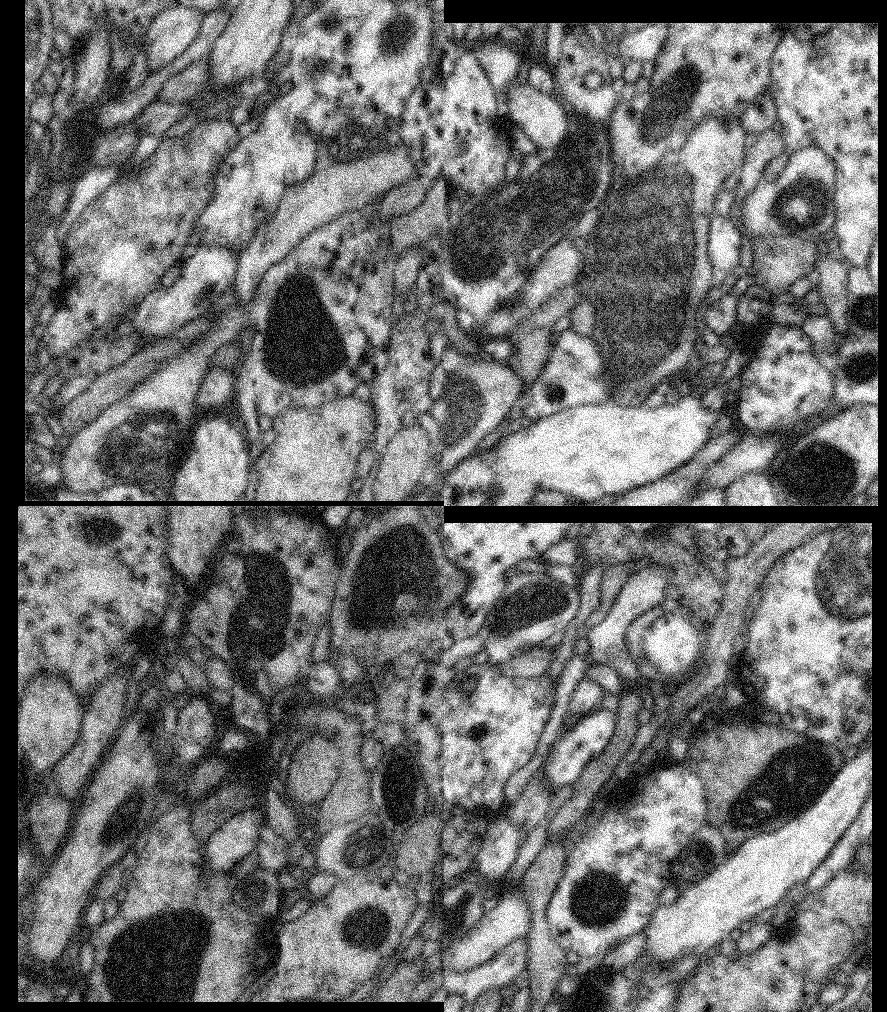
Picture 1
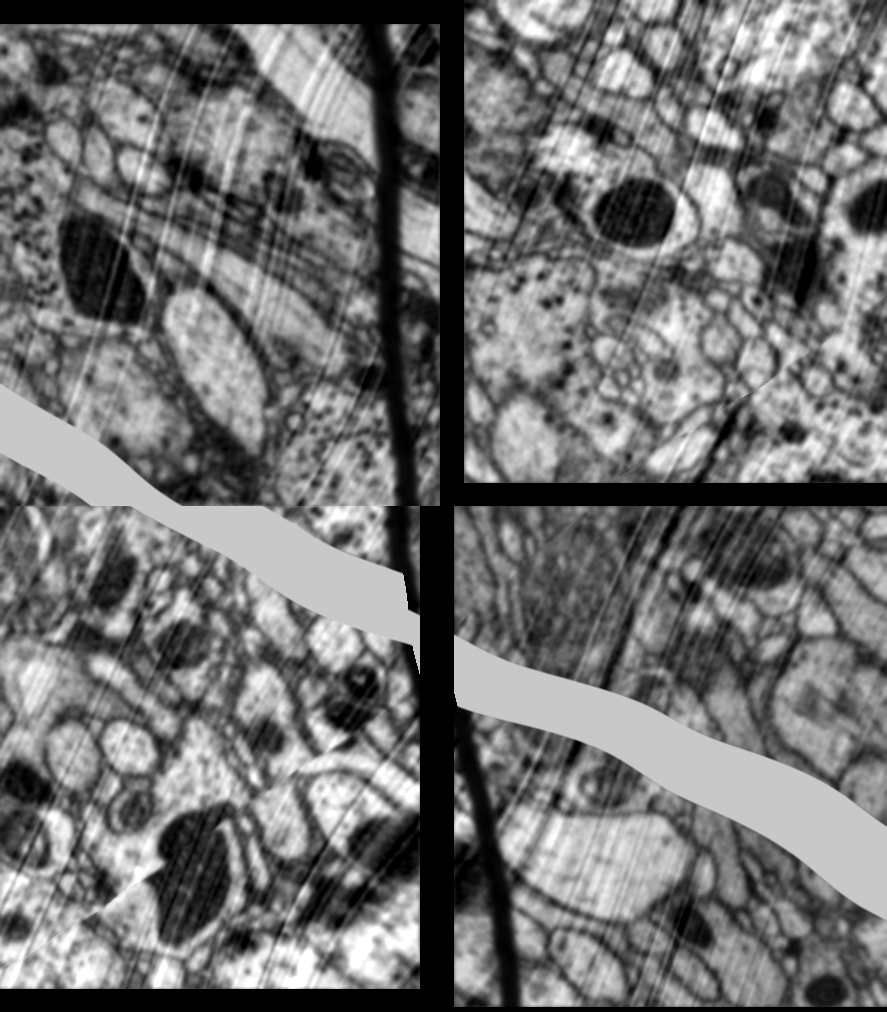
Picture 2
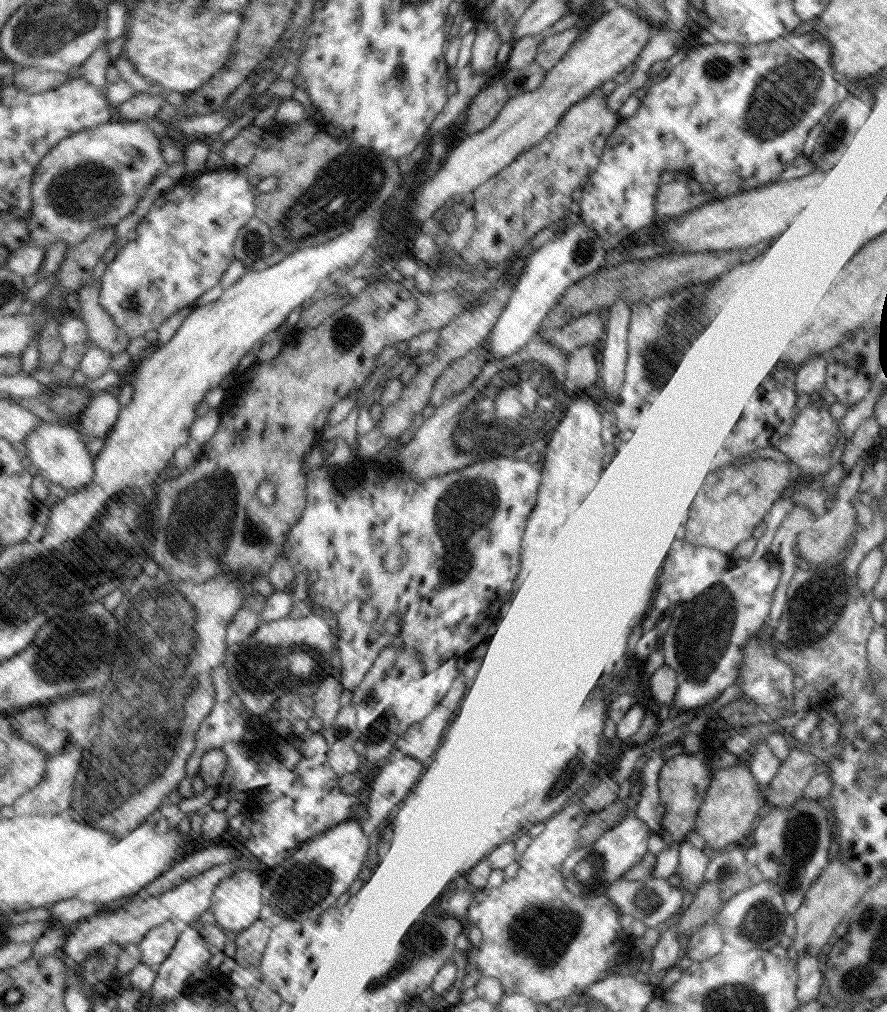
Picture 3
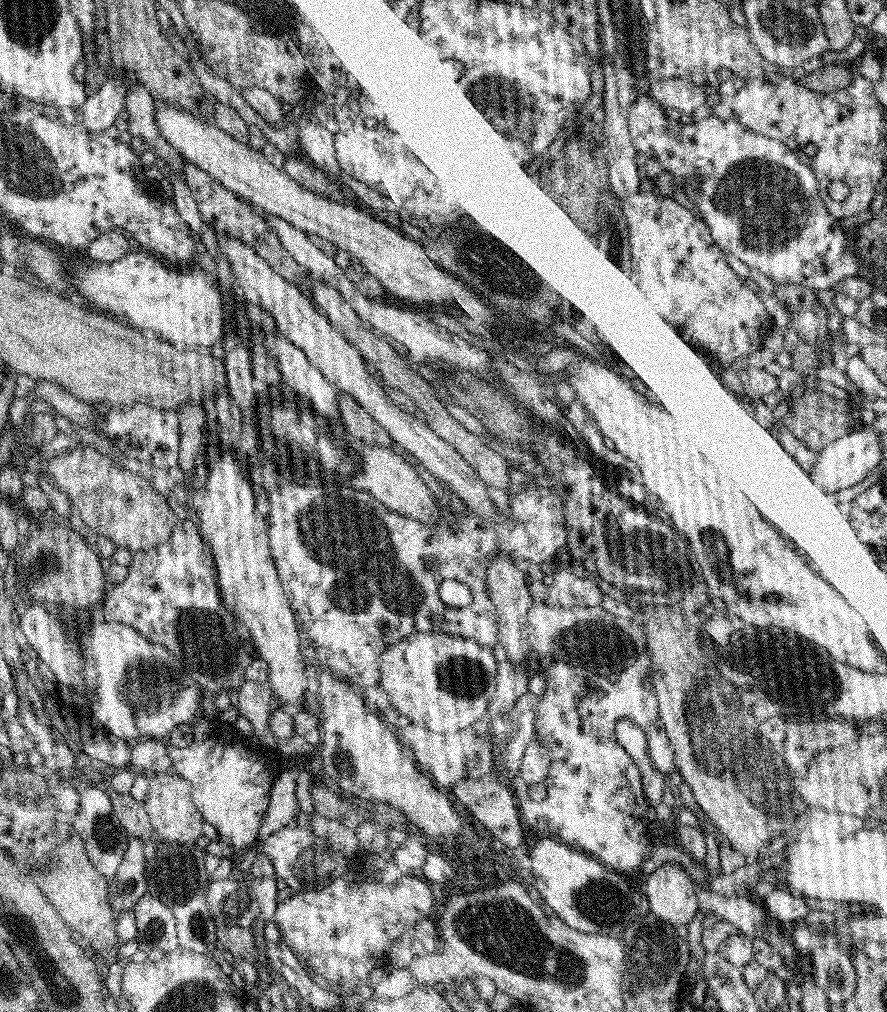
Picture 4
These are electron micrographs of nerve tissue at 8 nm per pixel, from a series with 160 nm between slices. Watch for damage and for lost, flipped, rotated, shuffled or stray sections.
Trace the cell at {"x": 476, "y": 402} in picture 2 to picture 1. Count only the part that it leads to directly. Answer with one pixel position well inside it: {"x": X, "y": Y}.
{"x": 763, "y": 113}

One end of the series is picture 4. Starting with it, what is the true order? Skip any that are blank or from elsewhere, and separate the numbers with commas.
4, 3, 1, 2

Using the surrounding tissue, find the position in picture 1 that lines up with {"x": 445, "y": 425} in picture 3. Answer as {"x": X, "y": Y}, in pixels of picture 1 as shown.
{"x": 72, "y": 468}

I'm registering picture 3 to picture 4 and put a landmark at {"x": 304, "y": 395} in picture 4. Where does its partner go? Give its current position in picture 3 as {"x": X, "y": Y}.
{"x": 495, "y": 376}

